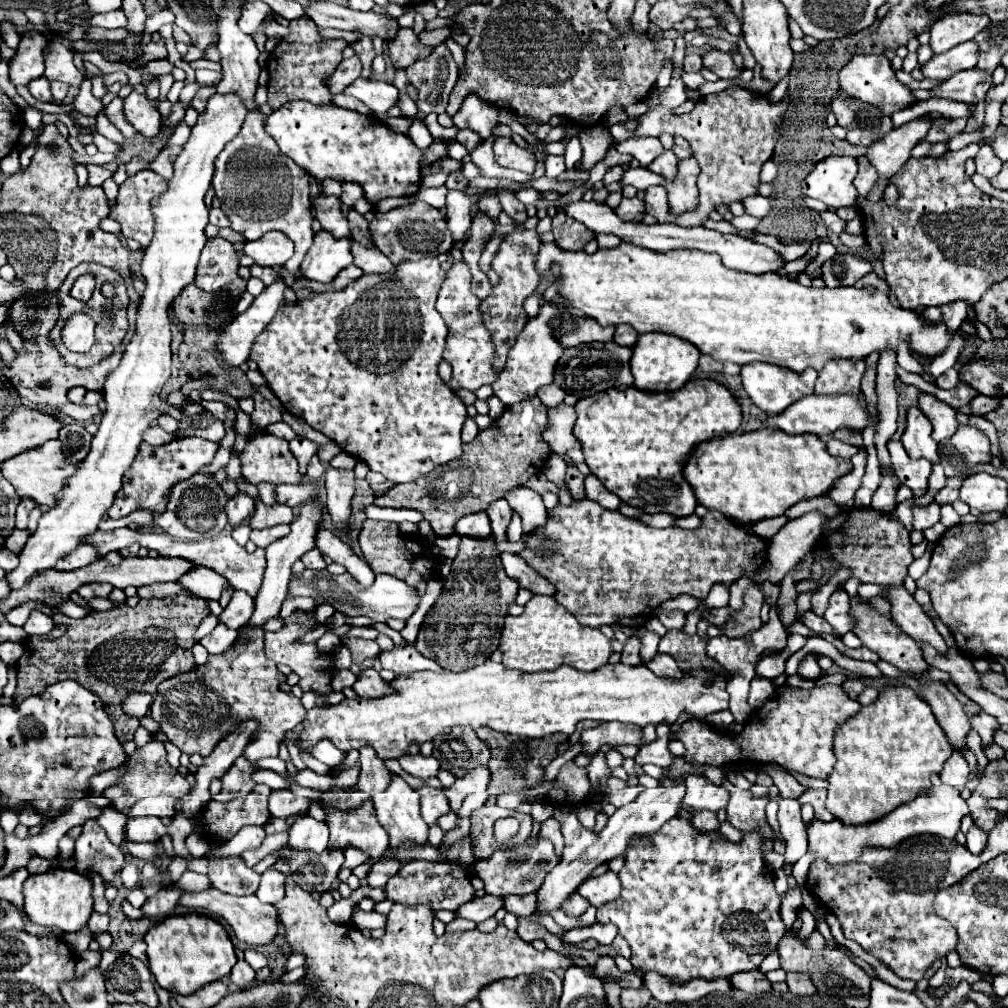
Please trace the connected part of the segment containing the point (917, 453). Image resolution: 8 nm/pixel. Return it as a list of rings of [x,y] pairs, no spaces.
[[[909,408],[907,430],[901,438],[907,454],[911,458],[927,458],[929,462],[939,462],[937,442],[931,436],[931,422],[919,408]]]

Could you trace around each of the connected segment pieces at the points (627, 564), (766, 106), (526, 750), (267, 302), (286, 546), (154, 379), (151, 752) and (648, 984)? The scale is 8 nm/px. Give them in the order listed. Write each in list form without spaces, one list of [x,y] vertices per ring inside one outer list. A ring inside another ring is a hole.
[[[593,500],[573,502],[571,506],[555,506],[549,510],[549,524],[553,524],[553,538],[549,528],[545,528],[545,552],[521,552],[519,556],[527,560],[539,574],[543,574],[549,582],[555,584],[557,594],[555,600],[565,606],[583,626],[599,628],[603,624],[619,624],[641,628],[649,620],[649,612],[659,608],[661,602],[691,594],[695,598],[705,598],[713,584],[731,586],[739,578],[753,578],[761,568],[761,552],[763,566],[767,562],[765,546],[759,544],[759,538],[749,534],[743,526],[727,520],[717,510],[709,510],[701,518],[701,526],[697,530],[681,530],[681,528],[651,528],[639,520],[627,518],[617,510],[607,510]]]
[[[731,86],[719,94],[705,96],[701,102],[695,104],[693,112],[689,114],[673,116],[671,112],[663,112],[663,108],[655,108],[639,118],[639,126],[633,134],[627,132],[625,124],[609,126],[609,130],[617,142],[627,140],[631,136],[659,136],[665,132],[671,136],[679,134],[691,144],[693,158],[697,158],[701,168],[697,178],[697,188],[699,188],[697,208],[693,212],[683,212],[681,216],[673,216],[673,212],[669,212],[667,192],[661,186],[651,186],[645,192],[645,210],[647,214],[653,214],[657,222],[673,222],[679,226],[701,226],[717,204],[741,202],[743,198],[757,194],[761,166],[773,156],[779,138],[779,126],[783,122],[783,114],[787,106],[789,106],[789,96],[785,96],[779,102],[771,102],[767,94],[751,92],[741,86]]]
[[[477,728],[477,736],[491,748],[489,792],[493,796],[497,796],[501,792],[509,792],[509,790],[521,790],[523,786],[537,786],[543,776],[545,766],[557,756],[557,746],[561,742],[567,742],[567,736],[561,736],[561,734],[553,736],[553,740],[551,738],[525,740],[519,736],[505,736],[501,732],[493,732],[491,728]]]
[[[279,278],[277,282],[267,286],[243,314],[239,314],[231,324],[227,324],[223,336],[217,340],[217,350],[227,362],[227,366],[241,366],[249,358],[255,336],[275,316],[283,300],[283,292],[285,280]]]
[[[311,500],[311,502],[305,502],[299,510],[299,516],[295,518],[295,522],[291,524],[291,532],[269,544],[267,546],[267,570],[265,570],[265,580],[263,580],[263,586],[255,598],[255,612],[251,616],[251,622],[249,626],[245,628],[259,628],[263,626],[263,622],[267,618],[275,618],[281,610],[281,604],[287,596],[287,590],[289,590],[289,580],[291,580],[291,566],[293,562],[297,562],[305,552],[309,552],[311,548],[315,548],[315,540],[313,536],[317,534],[317,528],[321,528],[323,524],[323,504],[319,500]]]
[[[215,94],[207,102],[207,110],[197,118],[197,124],[191,128],[189,140],[183,144],[181,154],[173,162],[173,178],[165,194],[153,200],[153,218],[155,218],[155,236],[145,248],[141,260],[141,274],[145,278],[145,292],[139,298],[137,306],[137,324],[135,336],[127,344],[121,364],[107,374],[103,396],[105,412],[99,424],[97,434],[93,436],[91,450],[85,460],[77,464],[77,472],[69,476],[65,488],[57,494],[57,506],[47,510],[37,530],[27,540],[25,550],[19,554],[19,566],[7,572],[11,588],[21,588],[33,574],[53,568],[57,560],[75,550],[83,536],[93,534],[113,504],[113,496],[121,488],[121,478],[137,456],[137,446],[141,444],[141,432],[151,426],[161,414],[173,414],[181,418],[177,408],[167,406],[159,394],[165,382],[171,376],[171,322],[169,310],[173,300],[183,288],[195,280],[195,268],[199,254],[207,242],[205,226],[209,210],[203,202],[205,192],[211,186],[213,162],[217,154],[225,148],[229,140],[237,136],[245,120],[245,106],[235,94]]]
[[[153,738],[149,744],[137,748],[129,760],[127,760],[127,766],[129,770],[121,776],[121,780],[115,784],[115,786],[109,786],[103,794],[113,802],[115,810],[127,814],[131,810],[131,806],[141,800],[141,798],[147,798],[147,796],[161,796],[161,794],[167,794],[167,796],[175,796],[175,798],[181,798],[189,792],[189,782],[167,762],[167,756],[165,756],[165,748],[163,744]]]
[[[643,972],[643,980],[645,988],[659,1002],[693,1002],[711,992],[731,990],[729,980],[689,980],[689,984],[673,984],[665,976],[657,976],[657,972]]]

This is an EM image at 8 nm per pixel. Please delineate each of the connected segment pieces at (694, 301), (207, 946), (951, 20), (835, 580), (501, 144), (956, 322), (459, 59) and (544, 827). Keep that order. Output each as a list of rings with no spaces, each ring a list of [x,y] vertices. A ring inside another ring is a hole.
[[[543,242],[537,264],[539,272],[539,292],[545,292],[559,278],[557,292],[583,314],[595,318],[601,326],[631,324],[639,334],[645,332],[667,332],[679,338],[693,342],[701,354],[709,354],[715,360],[729,360],[737,364],[749,362],[769,362],[777,366],[803,372],[805,368],[821,370],[825,362],[835,358],[861,360],[873,350],[881,352],[887,346],[897,350],[899,342],[907,342],[923,356],[941,354],[955,334],[949,334],[945,324],[929,324],[917,312],[897,308],[891,300],[877,292],[869,296],[865,290],[857,288],[805,288],[797,280],[787,276],[767,272],[767,274],[749,274],[725,268],[717,254],[707,254],[699,250],[679,248],[673,252],[653,252],[635,244],[621,244],[617,248],[599,248],[595,254],[583,250],[569,252],[559,248],[555,242]],[[559,264],[559,274],[555,276],[551,266]]]
[[[177,914],[161,920],[145,934],[149,970],[153,972],[157,984],[171,994],[193,994],[209,982],[225,978],[237,962],[233,944],[225,928],[209,916],[203,914]]]
[[[949,12],[943,18],[939,18],[931,26],[931,42],[929,46],[933,48],[935,54],[941,54],[955,44],[973,40],[983,28],[989,26],[989,16],[981,14],[969,14],[969,12]]]
[[[839,570],[827,584],[823,584],[811,598],[811,610],[817,614],[817,616],[823,616],[825,614],[825,608],[829,606],[829,596],[833,590],[839,588],[841,580],[847,580],[849,578],[849,570]]]
[[[511,138],[495,140],[493,152],[495,152],[497,164],[503,166],[503,168],[521,170],[521,172],[527,172],[527,174],[535,172],[535,154],[531,154],[525,148],[519,148],[517,144],[513,144]]]
[[[953,302],[947,306],[931,306],[923,312],[923,316],[927,320],[945,320],[945,324],[949,324],[949,328],[953,328],[953,332],[959,330],[959,326],[963,324],[963,320],[967,318],[967,304],[965,302]]]
[[[447,37],[443,42],[452,53],[460,77],[464,70],[464,48],[455,42],[451,37]]]
[[[549,818],[541,824],[541,836],[539,838],[547,838],[553,842],[555,846],[555,852],[561,854],[561,848],[563,848],[563,840],[561,840],[561,826],[557,824],[555,818]]]

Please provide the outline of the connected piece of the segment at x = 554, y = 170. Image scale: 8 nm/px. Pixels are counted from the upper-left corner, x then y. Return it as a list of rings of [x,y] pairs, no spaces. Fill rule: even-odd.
[[[564,155],[547,157],[545,162],[545,176],[556,179],[562,172],[566,170]]]

